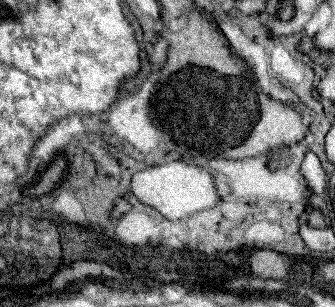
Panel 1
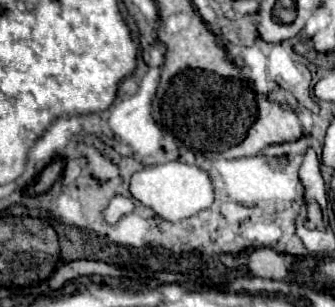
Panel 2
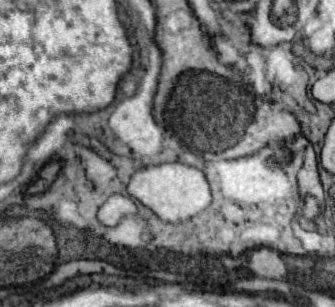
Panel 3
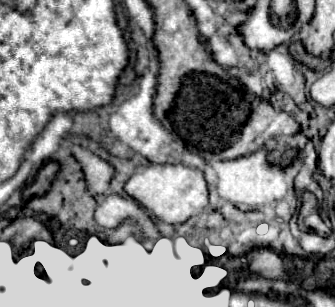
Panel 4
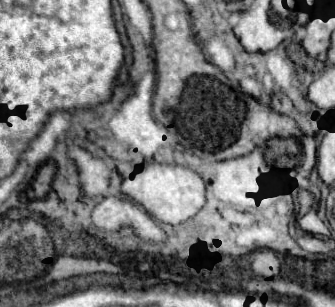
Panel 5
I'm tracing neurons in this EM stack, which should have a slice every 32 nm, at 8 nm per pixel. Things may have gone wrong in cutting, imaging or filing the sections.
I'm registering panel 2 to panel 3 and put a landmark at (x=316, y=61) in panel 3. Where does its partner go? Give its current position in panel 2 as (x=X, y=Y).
(x=316, y=61)

